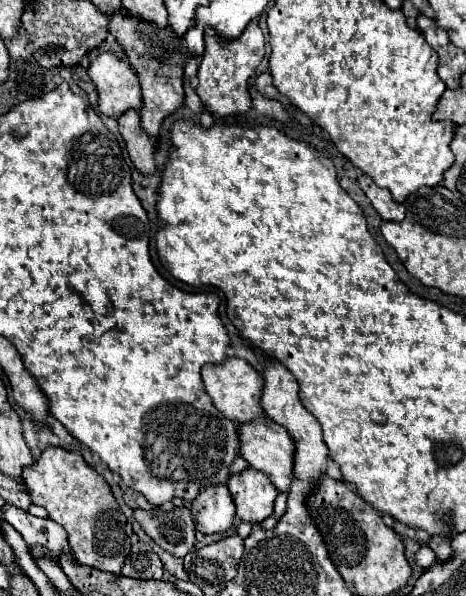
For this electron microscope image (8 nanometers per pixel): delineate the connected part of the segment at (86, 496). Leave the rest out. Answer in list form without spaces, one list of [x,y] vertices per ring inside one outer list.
[[[46,447],[34,465],[22,469],[22,481],[30,501],[44,507],[48,519],[60,523],[68,531],[70,547],[80,565],[116,575],[120,573],[130,549],[132,525],[120,511],[106,479],[96,473],[78,451]]]

